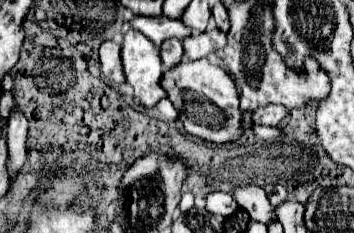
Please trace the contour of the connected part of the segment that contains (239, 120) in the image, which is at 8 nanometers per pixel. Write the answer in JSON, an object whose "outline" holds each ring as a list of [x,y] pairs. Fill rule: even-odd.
{"outline":[[[171,38],[161,44],[161,60],[163,68],[167,70],[163,74],[161,86],[165,88],[173,106],[179,110],[179,120],[183,122],[185,132],[211,144],[229,144],[239,140],[245,130],[245,124],[243,124],[243,110],[239,108],[239,92],[233,78],[223,68],[209,64],[207,58],[193,62],[191,60],[181,62],[181,58],[183,58],[181,40]]]}

